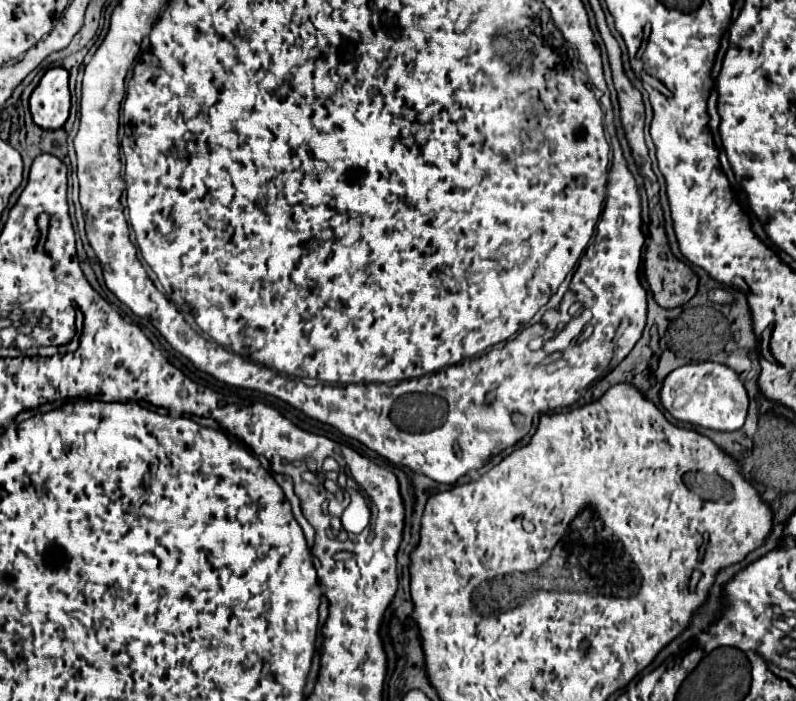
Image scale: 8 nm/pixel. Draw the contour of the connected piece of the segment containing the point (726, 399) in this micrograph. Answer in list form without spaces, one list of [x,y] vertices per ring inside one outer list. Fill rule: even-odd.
[[[696,363],[696,365],[684,365],[676,371],[672,371],[664,379],[664,387],[660,391],[664,407],[670,411],[670,415],[682,423],[702,425],[708,429],[718,431],[736,431],[744,425],[746,411],[748,411],[748,395],[738,379],[736,371],[720,365],[720,363]]]

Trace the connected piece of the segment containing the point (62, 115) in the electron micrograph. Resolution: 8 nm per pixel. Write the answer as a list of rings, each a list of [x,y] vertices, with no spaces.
[[[54,67],[44,73],[38,87],[30,95],[30,111],[34,123],[42,129],[60,129],[70,111],[70,89],[68,71]]]

